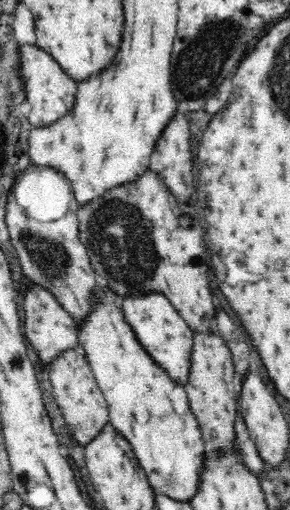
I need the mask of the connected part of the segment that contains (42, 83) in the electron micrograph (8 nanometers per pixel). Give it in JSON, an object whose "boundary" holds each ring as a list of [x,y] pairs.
{"boundary":[[[19,45],[21,63],[19,63],[19,78],[25,89],[25,100],[31,105],[28,121],[35,129],[47,127],[51,123],[61,119],[65,113],[73,109],[75,93],[78,91],[78,83],[62,70],[62,67],[44,50],[37,45]]]}

